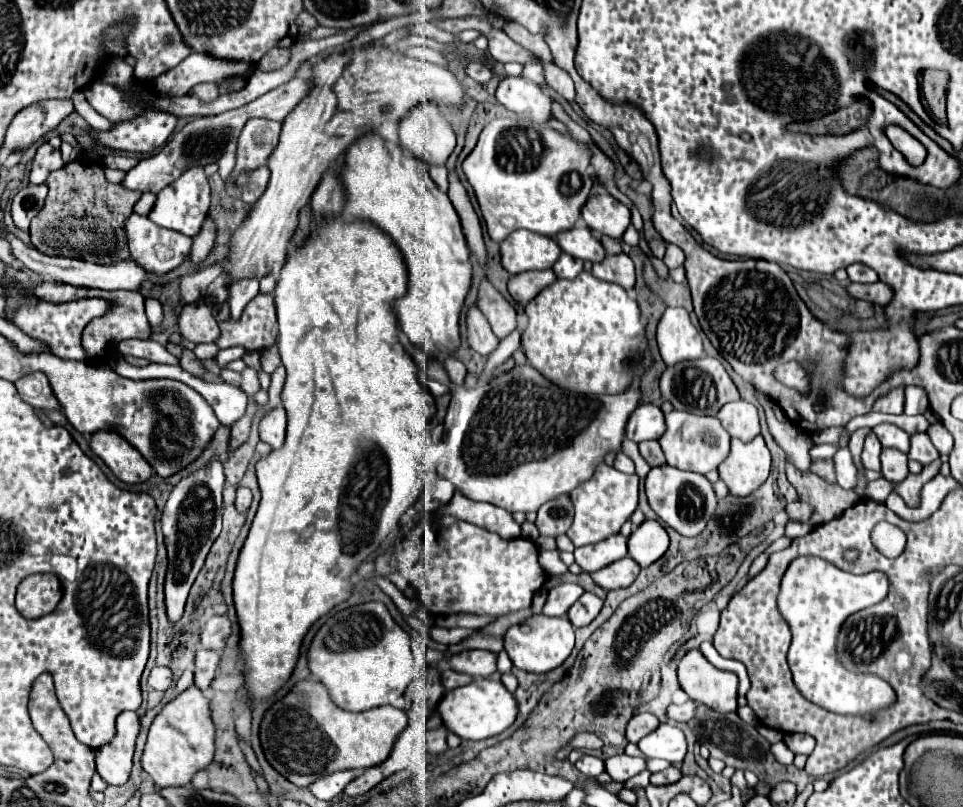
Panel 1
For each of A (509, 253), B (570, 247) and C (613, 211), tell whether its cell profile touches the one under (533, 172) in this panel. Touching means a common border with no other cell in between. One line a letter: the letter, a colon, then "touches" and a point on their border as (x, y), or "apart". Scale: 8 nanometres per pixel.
A: touches (529, 230)
B: touches (566, 229)
C: touches (581, 209)

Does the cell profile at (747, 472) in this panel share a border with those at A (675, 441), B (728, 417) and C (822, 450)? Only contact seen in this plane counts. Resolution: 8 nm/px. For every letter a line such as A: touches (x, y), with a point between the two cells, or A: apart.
A: touches (727, 455)
B: touches (744, 441)
C: apart

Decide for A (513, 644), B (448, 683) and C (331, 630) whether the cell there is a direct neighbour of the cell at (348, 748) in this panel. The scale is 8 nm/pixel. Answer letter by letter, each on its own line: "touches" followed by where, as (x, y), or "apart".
A: apart
B: apart
C: touches (335, 703)

